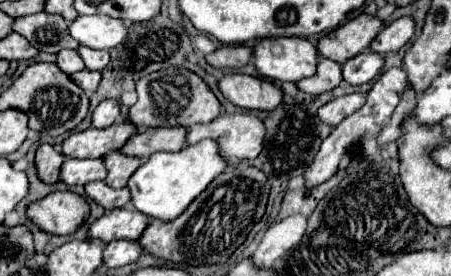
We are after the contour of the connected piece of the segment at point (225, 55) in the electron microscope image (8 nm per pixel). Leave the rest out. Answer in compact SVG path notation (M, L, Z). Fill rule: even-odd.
M223 44L219 46L213 54L207 56L207 62L217 66L217 68L223 68L223 66L229 66L229 68L241 68L245 66L249 60L253 58L253 50L251 46L233 46L233 44Z

